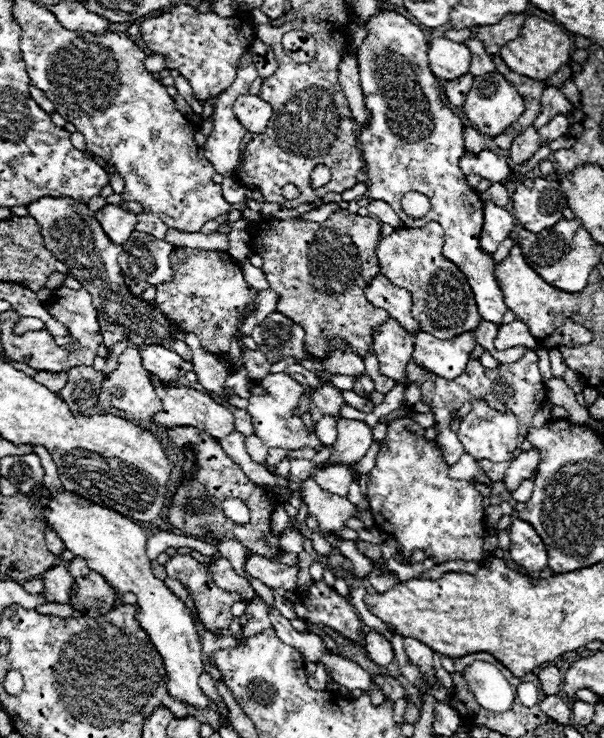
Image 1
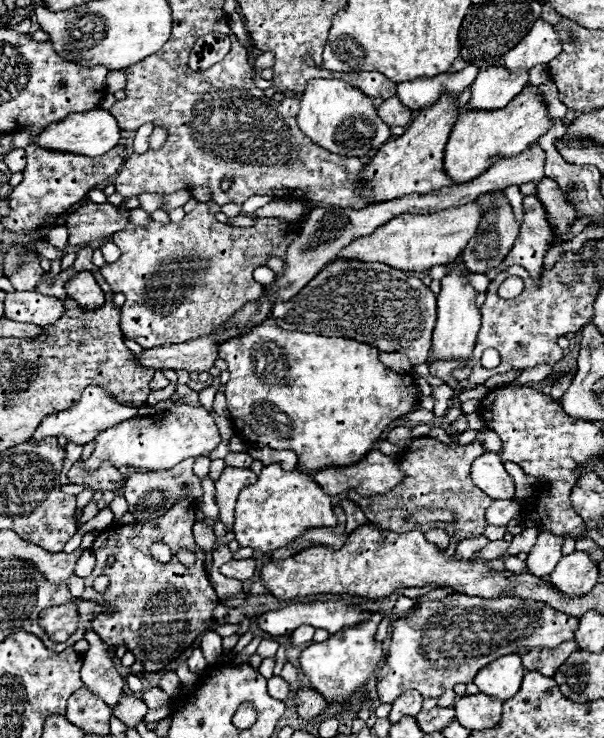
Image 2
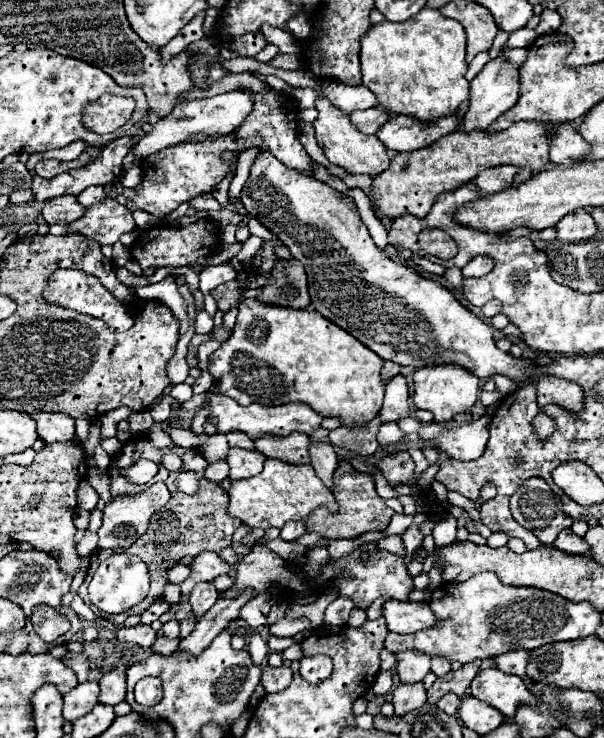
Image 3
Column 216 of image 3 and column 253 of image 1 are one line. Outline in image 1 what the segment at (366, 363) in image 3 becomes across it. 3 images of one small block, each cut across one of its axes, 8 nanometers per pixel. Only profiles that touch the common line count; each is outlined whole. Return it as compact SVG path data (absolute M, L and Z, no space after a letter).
M244 350L242 352L242 356L236 360L236 364L234 366L226 366L228 368L228 372L232 374L232 372L236 372L238 368L246 368L246 372L248 372L248 380L250 382L260 382L266 374L270 374L270 362L266 360L266 356L260 352L260 350Z

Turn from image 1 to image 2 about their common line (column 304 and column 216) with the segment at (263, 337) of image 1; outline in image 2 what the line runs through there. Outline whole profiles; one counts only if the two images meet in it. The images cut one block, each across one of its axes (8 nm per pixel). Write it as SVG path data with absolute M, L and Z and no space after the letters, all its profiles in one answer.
M202 336L184 344L166 344L158 348L144 350L134 356L134 360L152 370L186 370L208 372L216 360L218 350L214 348L214 336Z

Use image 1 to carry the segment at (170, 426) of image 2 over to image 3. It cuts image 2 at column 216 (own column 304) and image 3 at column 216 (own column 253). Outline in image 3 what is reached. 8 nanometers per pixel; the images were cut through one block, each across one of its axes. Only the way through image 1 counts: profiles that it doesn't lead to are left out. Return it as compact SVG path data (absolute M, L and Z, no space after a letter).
M216 394L210 396L208 402L202 406L210 406L210 418L216 422L220 432L230 432L230 430L240 430L246 432L248 438L258 438L262 434L276 434L276 436L286 436L292 432L314 432L320 428L324 416L312 410L308 404L302 402L290 402L282 406L262 406L262 404L250 404L250 406L240 406L236 400Z

